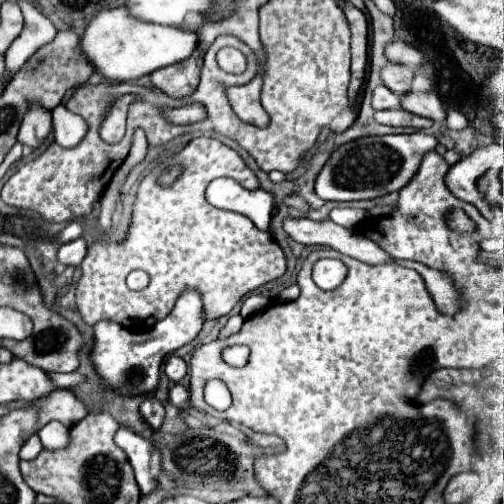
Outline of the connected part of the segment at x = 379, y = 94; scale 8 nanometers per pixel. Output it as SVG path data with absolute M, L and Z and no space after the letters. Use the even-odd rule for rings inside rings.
M375 90L375 110L383 108L399 108L399 96L393 94L391 90Z

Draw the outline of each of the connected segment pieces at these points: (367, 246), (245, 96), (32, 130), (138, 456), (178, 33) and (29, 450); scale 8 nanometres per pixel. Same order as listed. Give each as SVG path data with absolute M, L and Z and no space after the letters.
M285 218L283 230L289 234L289 238L303 246L329 246L333 250L339 250L341 254L347 254L367 264L389 262L389 256L375 242L361 238L353 230L337 226L331 220L313 222L309 218Z
M257 76L253 82L243 86L232 86L227 88L229 104L233 112L243 120L251 122L255 126L265 126L269 122L267 112L261 108L259 92L261 92L261 76Z
M33 106L19 128L19 142L29 148L39 148L51 134L51 112L39 106Z
M121 426L117 434L117 444L125 450L133 470L137 484L143 494L149 494L159 486L159 474L163 472L161 464L161 452L153 446L151 440L145 440L143 436L135 434L129 426Z
M125 6L101 10L89 22L81 38L81 52L85 52L85 58L89 58L91 64L95 64L97 72L101 72L109 82L127 82L147 76L163 66L171 66L189 58L195 48L197 48L195 32L137 20L129 14Z
M31 436L31 438L23 444L19 456L21 456L21 460L33 460L33 458L37 458L37 454L39 454L41 450L43 450L41 440L39 440L37 436Z

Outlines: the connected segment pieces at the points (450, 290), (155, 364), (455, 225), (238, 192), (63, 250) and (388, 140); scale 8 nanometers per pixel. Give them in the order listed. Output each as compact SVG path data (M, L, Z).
M411 260L394 262L404 267L414 269L425 278L425 284L427 284L427 288L429 288L429 292L431 292L431 296L433 296L439 312L453 314L453 312L457 312L457 308L463 304L461 294L457 292L453 280L449 280L449 276L443 276L443 272Z
M187 288L177 298L177 304L171 310L171 314L159 324L155 324L155 328L149 332L135 334L113 322L95 324L95 348L91 358L97 366L99 376L105 378L105 382L119 392L153 392L159 384L159 368L165 356L189 344L199 334L203 326L201 312L203 312L203 302L199 292Z
M459 208L447 212L447 226L457 232L473 232L475 230L475 222Z
M217 178L207 186L207 202L221 210L233 210L247 216L257 228L269 230L271 210L275 206L274 196L257 188L245 190L241 184L229 178Z
M77 238L73 242L67 242L59 248L59 260L65 264L65 266L79 266L83 262L87 254L87 242L85 238Z
M413 132L397 136L367 136L335 148L315 178L315 194L323 200L367 200L401 190L415 176L425 152L437 146L435 136Z

